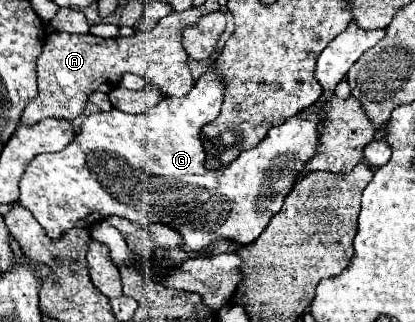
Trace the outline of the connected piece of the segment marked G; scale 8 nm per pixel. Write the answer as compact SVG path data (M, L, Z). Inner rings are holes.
M207 69L187 97L165 97L143 115L129 115L119 109L91 113L83 121L83 127L73 143L59 153L37 155L29 163L25 175L21 177L19 203L33 213L51 239L57 239L67 229L89 229L93 223L117 215L143 227L157 221L173 225L183 235L181 249L185 251L205 249L211 241L221 237L233 239L239 245L253 243L263 233L271 217L279 213L283 199L295 185L295 173L301 171L305 161L313 155L321 117L311 105L311 109L305 109L303 115L295 115L283 125L273 127L257 147L241 151L241 155L229 167L223 167L223 171L207 171L203 167L205 151L201 143L201 127L219 115L223 99L221 83L223 79L219 79L215 71Z

